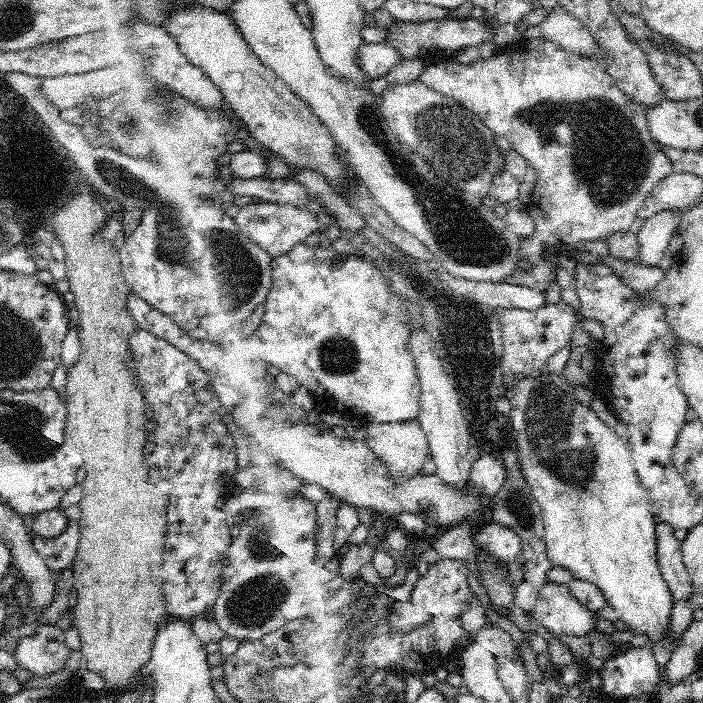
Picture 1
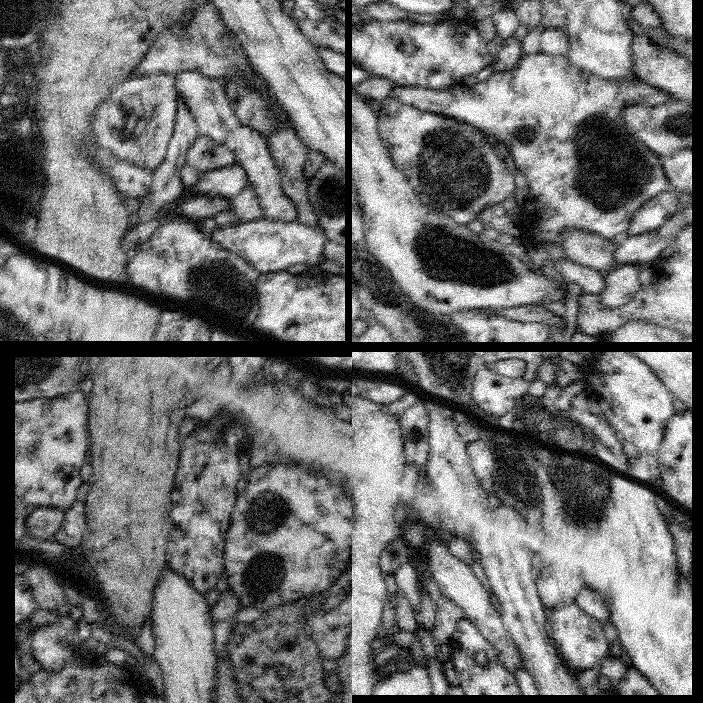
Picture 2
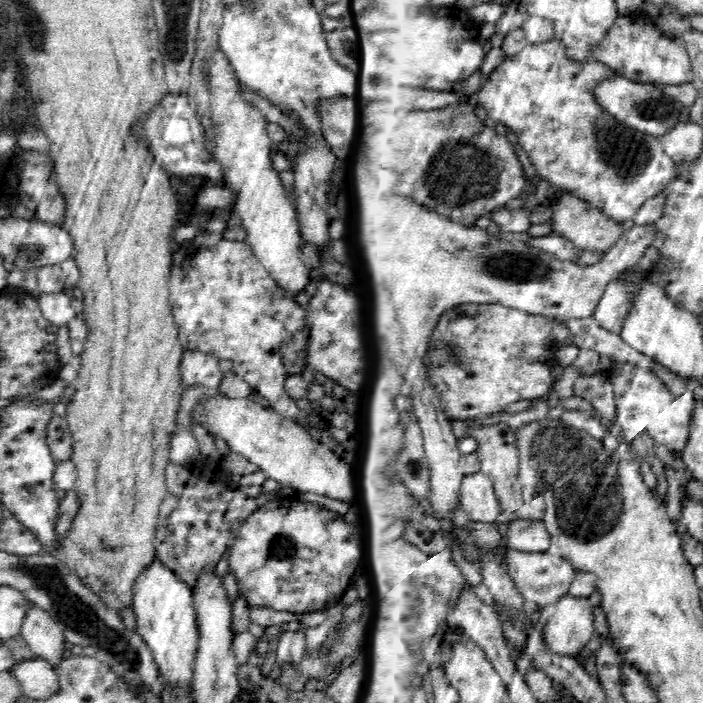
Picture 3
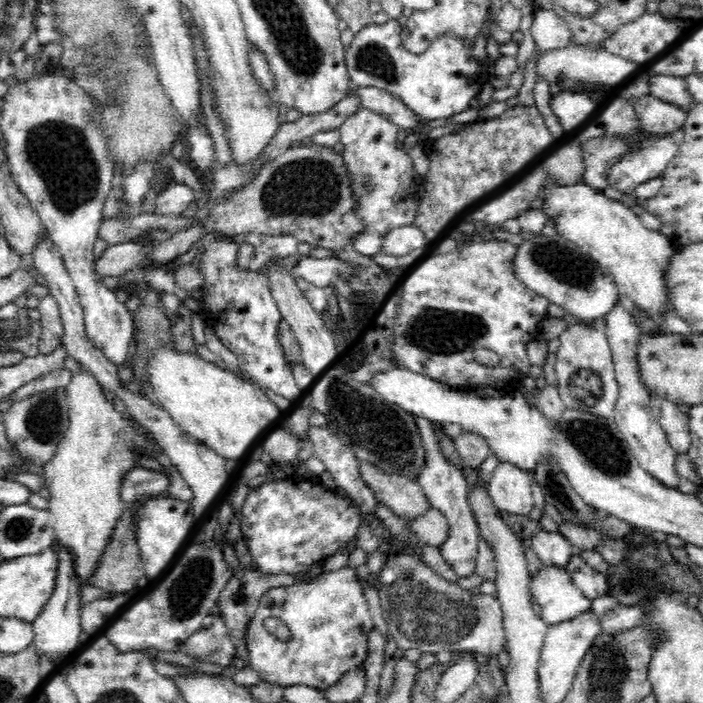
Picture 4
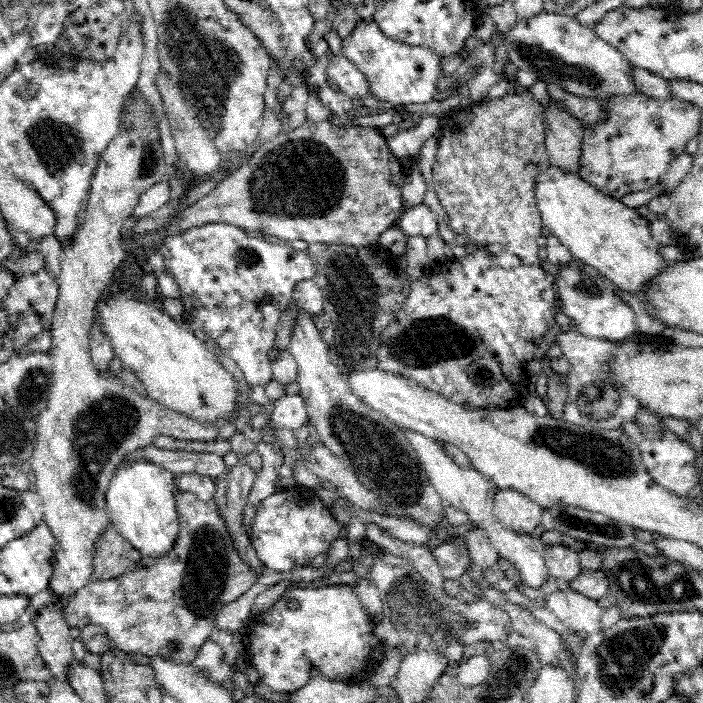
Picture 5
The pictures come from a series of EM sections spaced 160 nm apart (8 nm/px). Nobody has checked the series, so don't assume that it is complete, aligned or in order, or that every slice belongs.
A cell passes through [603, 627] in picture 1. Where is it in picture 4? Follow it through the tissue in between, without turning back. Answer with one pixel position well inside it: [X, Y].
[566, 645]

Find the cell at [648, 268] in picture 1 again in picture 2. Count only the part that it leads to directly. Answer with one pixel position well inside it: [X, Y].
[591, 281]

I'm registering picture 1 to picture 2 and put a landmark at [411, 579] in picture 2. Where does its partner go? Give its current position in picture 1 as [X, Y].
[399, 590]

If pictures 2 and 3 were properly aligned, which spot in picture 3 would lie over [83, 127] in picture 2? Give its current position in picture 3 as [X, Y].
[95, 137]

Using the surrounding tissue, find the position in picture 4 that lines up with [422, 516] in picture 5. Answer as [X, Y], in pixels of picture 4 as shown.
[428, 498]

